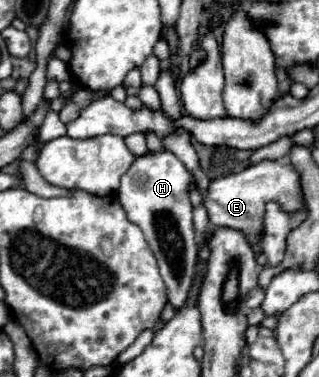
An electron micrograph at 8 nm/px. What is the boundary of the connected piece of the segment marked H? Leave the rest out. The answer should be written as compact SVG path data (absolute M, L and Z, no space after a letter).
M169 150L147 152L143 156L137 156L135 162L131 164L131 168L123 174L121 186L119 186L119 192L117 192L117 198L119 198L127 218L131 222L135 222L147 238L147 242L149 242L149 246L151 246L151 250L157 258L161 276L167 284L167 298L175 308L181 308L183 302L187 300L191 280L193 280L193 264L197 262L197 244L195 244L195 228L193 228L193 204L189 200L191 182L193 182L191 172L183 166L183 162L173 152L169 152Z

